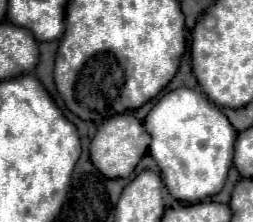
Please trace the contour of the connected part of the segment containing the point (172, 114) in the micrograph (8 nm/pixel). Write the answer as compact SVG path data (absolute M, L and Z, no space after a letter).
M192 88L166 92L148 112L144 128L152 136L150 156L160 166L162 180L179 204L200 202L222 190L232 166L236 130L220 108L208 102L204 92Z

